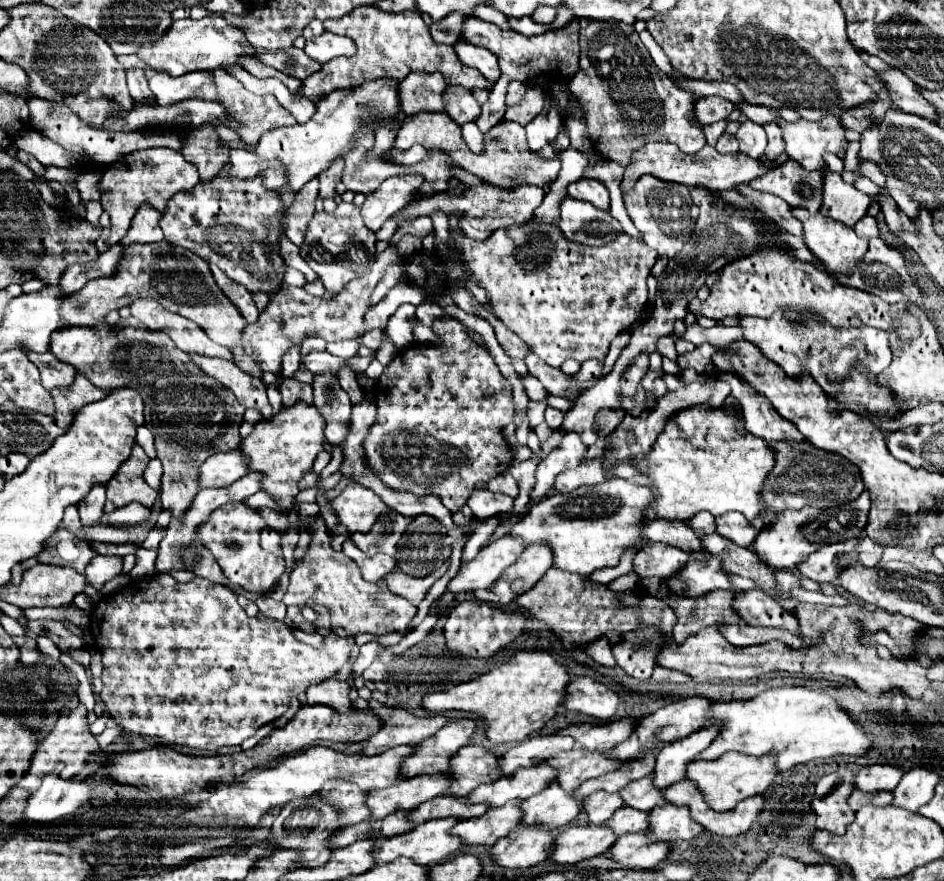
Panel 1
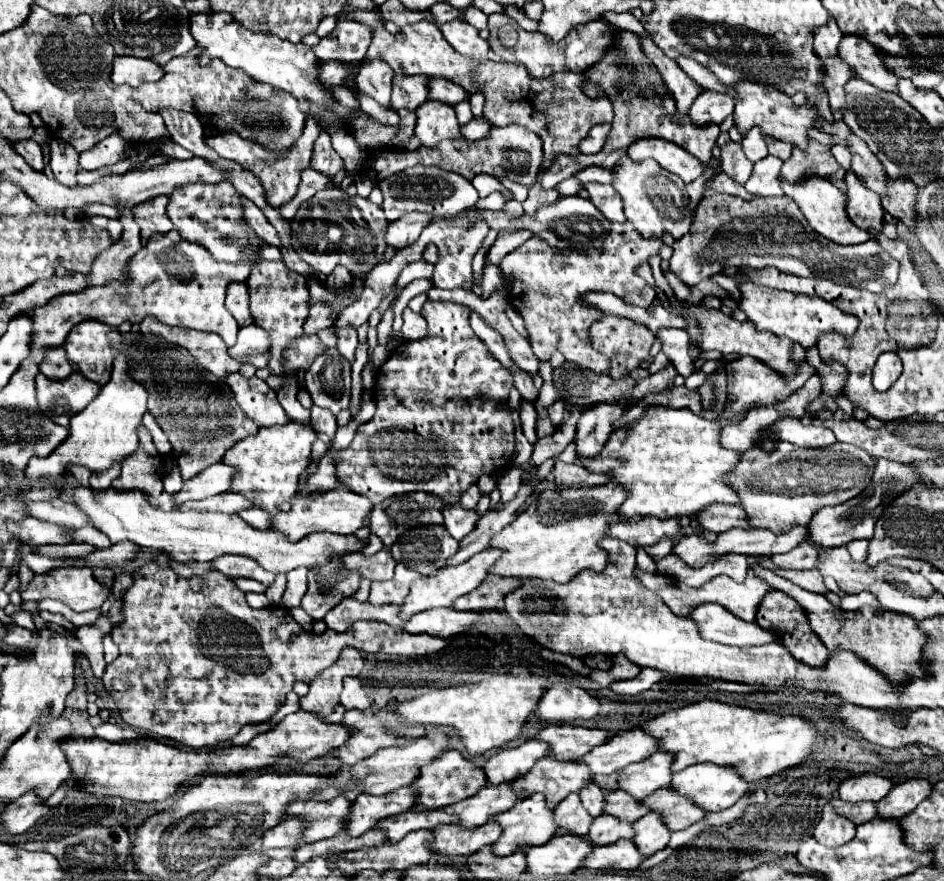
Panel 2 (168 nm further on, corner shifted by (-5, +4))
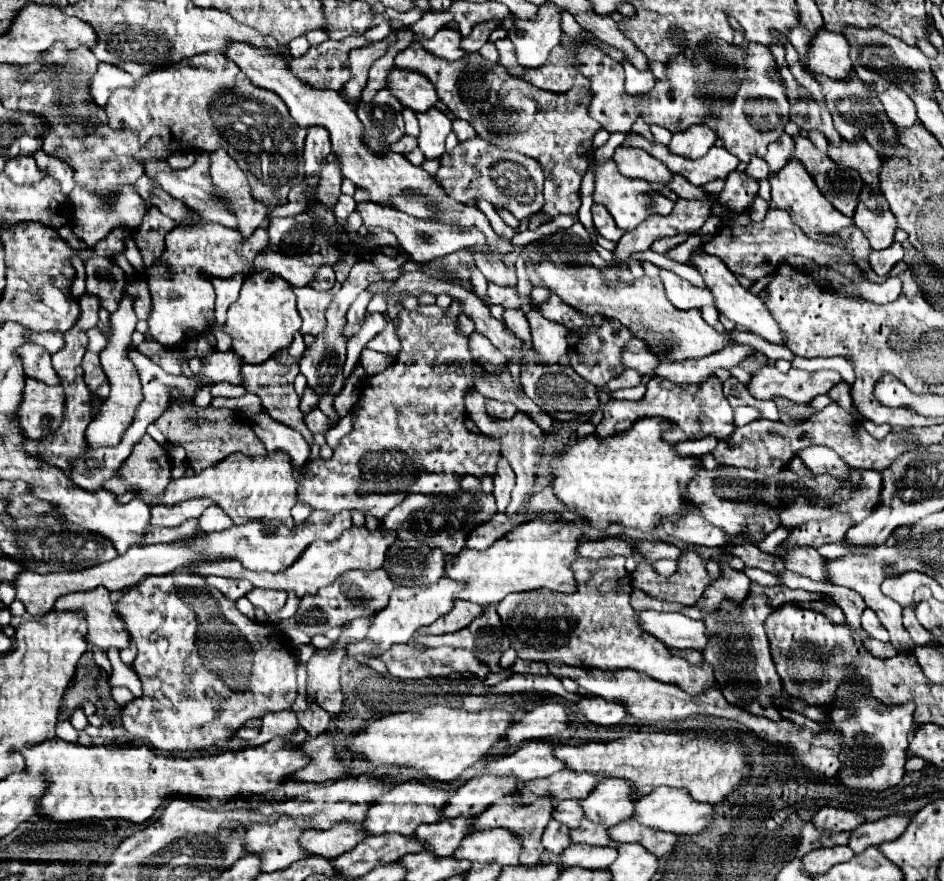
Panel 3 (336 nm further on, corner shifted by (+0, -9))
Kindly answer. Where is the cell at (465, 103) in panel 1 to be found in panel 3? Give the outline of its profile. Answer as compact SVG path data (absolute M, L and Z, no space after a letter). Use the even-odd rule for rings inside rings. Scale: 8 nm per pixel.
M390 68L386 78L386 88L402 102L402 106L412 108L414 112L426 112L438 102L434 86L420 72L408 68Z

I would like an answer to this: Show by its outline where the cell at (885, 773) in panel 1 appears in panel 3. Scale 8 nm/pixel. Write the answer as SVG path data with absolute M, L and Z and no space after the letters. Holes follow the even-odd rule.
M824 806L812 816L810 822L816 826L818 832L836 834L836 832L850 832L850 830L854 830L856 826L860 826L864 822L864 818L858 816L856 812L850 812L850 810Z

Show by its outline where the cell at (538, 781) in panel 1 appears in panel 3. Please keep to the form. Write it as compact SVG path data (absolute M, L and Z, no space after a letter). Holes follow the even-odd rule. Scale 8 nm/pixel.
M458 818L458 822L436 822L434 826L418 826L414 838L426 842L426 850L436 858L452 856L462 838L466 836L466 826L474 822L472 818Z

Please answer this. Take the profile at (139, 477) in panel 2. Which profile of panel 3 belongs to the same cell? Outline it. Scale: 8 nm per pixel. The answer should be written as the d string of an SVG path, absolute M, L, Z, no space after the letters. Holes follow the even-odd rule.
M144 434L142 442L134 446L134 454L120 466L118 474L104 482L106 490L112 494L124 494L130 486L146 490L146 494L158 494L166 482L170 482L170 456L150 434Z

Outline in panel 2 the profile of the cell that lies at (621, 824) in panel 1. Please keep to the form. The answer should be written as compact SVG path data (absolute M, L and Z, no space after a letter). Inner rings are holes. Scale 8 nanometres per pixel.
M601 815L593 821L587 839L593 845L609 845L623 839L633 839L635 831L633 831L633 823L623 821L619 817L611 817L611 815Z

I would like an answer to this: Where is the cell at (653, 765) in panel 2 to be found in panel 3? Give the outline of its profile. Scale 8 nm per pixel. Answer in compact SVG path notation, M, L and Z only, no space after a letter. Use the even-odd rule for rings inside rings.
M618 778L602 780L590 794L580 802L584 816L590 822L612 828L618 822L632 816L634 800L630 798L630 786Z

